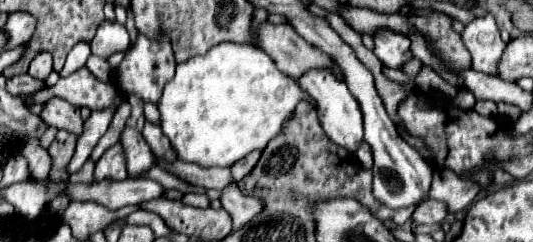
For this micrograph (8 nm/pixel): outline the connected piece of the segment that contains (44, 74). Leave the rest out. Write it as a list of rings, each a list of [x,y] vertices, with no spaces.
[[[47,51],[39,53],[29,65],[29,75],[37,77],[37,79],[47,79],[51,71],[53,71],[53,57]]]

